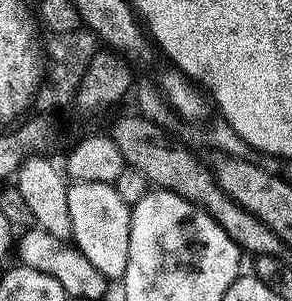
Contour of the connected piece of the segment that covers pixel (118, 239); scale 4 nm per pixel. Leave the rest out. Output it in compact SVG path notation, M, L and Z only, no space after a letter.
M76 181L67 184L68 215L72 221L70 237L75 249L106 276L107 282L118 283L126 275L128 267L128 243L130 242L131 205L116 195L113 185L108 183L84 183Z

